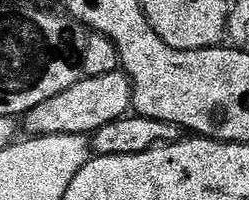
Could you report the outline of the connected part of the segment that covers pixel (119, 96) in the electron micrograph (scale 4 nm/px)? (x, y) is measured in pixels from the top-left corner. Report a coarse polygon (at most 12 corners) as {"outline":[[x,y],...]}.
{"outline":[[121,70],[79,78],[32,106],[30,138],[89,137],[127,115],[130,79]]}

